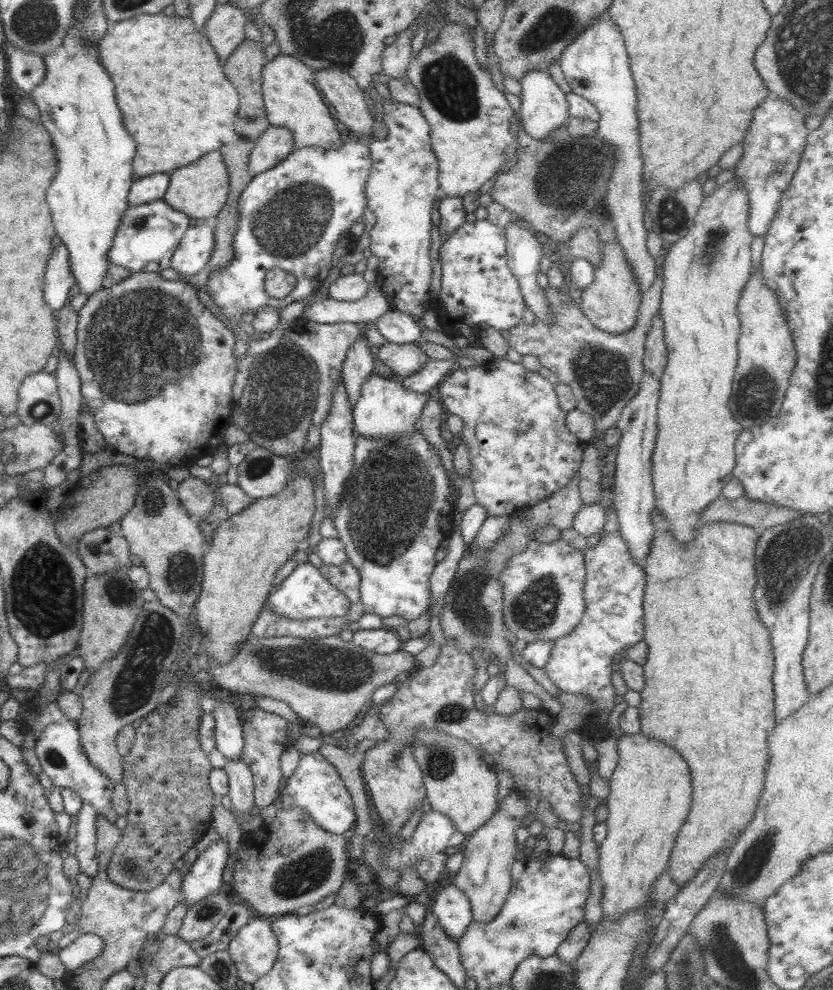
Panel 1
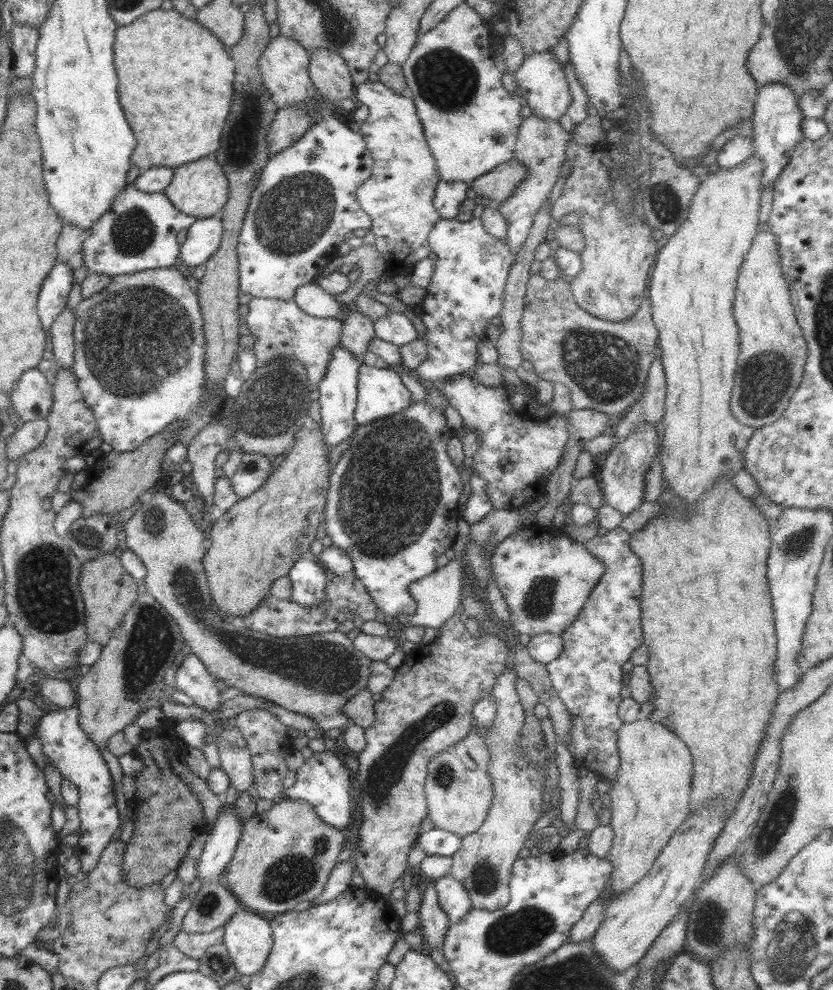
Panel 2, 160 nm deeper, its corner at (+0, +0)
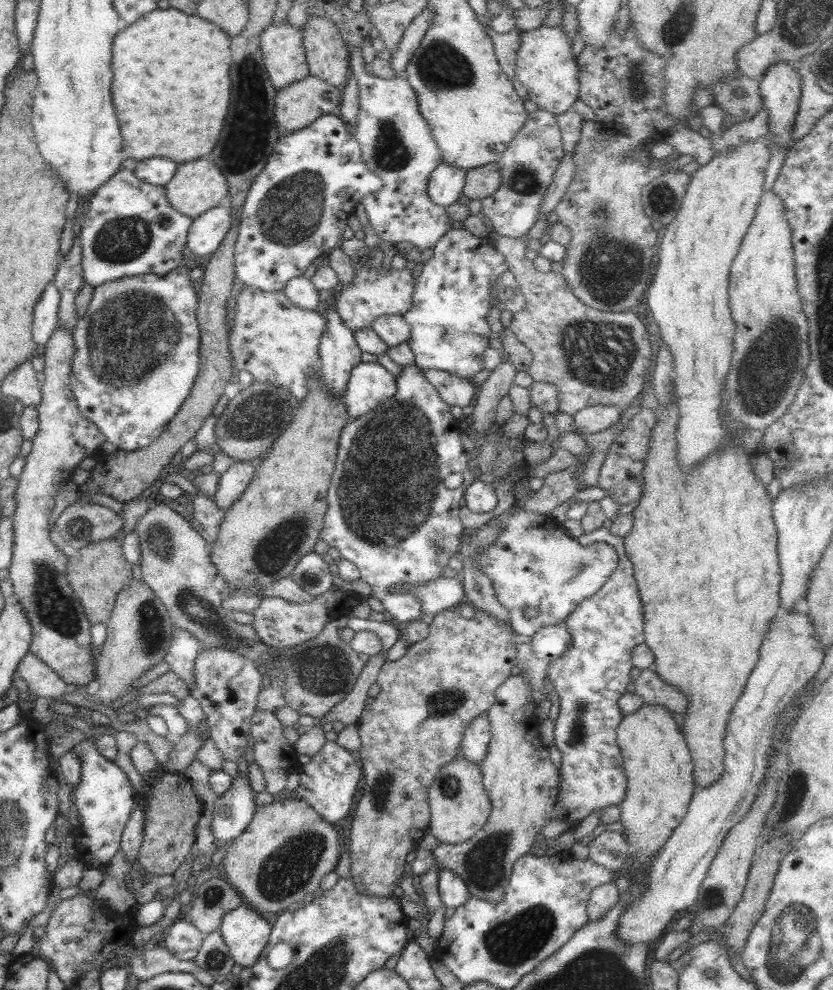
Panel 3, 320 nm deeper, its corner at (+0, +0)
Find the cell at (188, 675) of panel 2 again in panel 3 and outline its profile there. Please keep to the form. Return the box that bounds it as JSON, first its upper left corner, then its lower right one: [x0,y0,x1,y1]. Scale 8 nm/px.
[163,626,203,692]

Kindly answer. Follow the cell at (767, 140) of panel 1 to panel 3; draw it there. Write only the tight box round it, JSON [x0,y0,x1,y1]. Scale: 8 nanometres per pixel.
[758,61,802,148]

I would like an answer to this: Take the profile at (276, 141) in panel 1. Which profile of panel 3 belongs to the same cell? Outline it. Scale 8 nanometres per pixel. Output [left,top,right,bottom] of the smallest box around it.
[274,74,342,137]

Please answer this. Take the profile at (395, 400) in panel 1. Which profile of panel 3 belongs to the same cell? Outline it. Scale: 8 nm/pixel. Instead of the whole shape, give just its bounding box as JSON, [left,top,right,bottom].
[342,362,396,419]

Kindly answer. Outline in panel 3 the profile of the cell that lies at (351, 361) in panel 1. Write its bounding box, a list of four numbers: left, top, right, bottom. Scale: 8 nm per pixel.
[335,264,415,331]

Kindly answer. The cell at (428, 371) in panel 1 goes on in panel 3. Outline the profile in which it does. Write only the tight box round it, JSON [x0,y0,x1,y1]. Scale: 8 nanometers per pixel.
[403,228,509,380]

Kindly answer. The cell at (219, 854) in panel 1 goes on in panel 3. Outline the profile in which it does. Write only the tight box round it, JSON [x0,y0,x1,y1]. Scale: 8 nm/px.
[212,773,257,848]

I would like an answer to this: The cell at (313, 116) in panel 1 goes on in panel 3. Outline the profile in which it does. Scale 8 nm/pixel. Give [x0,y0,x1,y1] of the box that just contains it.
[260,24,309,91]

